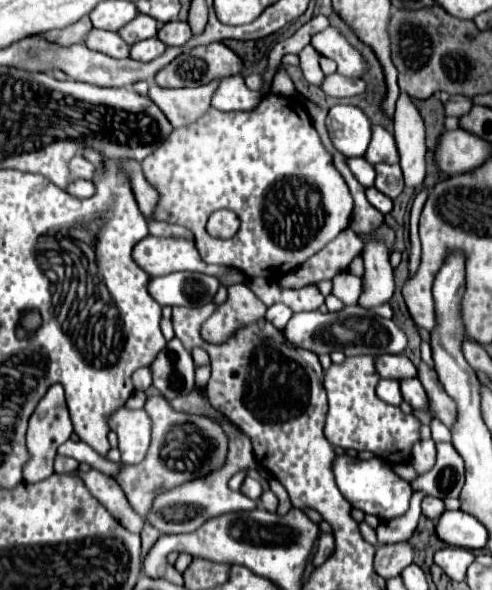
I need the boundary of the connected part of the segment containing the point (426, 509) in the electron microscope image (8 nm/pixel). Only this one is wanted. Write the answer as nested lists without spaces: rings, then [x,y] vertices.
[[[429,495],[423,499],[421,507],[423,507],[423,515],[427,515],[433,521],[437,521],[445,511],[445,503],[439,497],[429,497]]]

